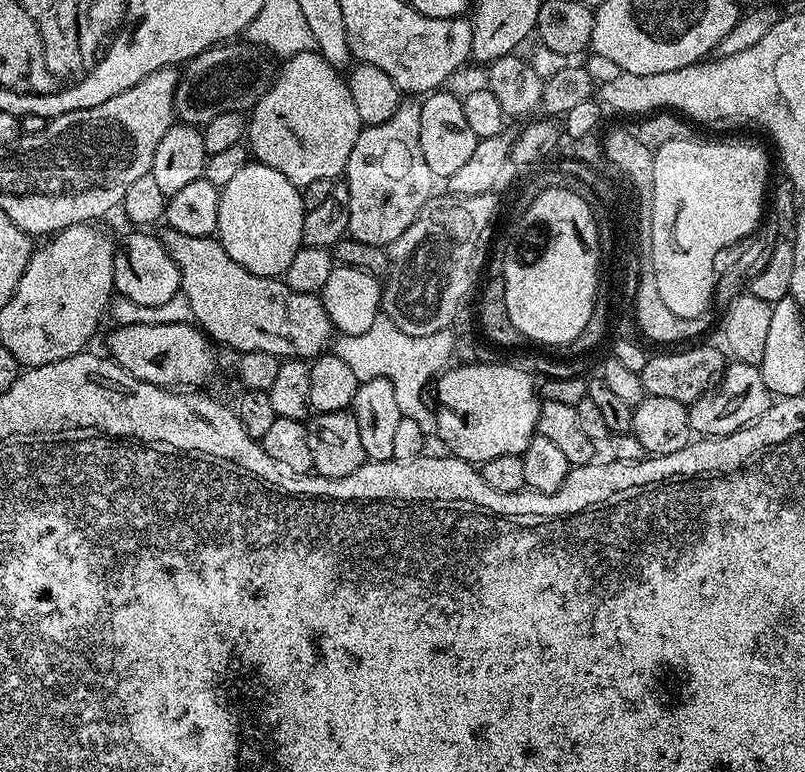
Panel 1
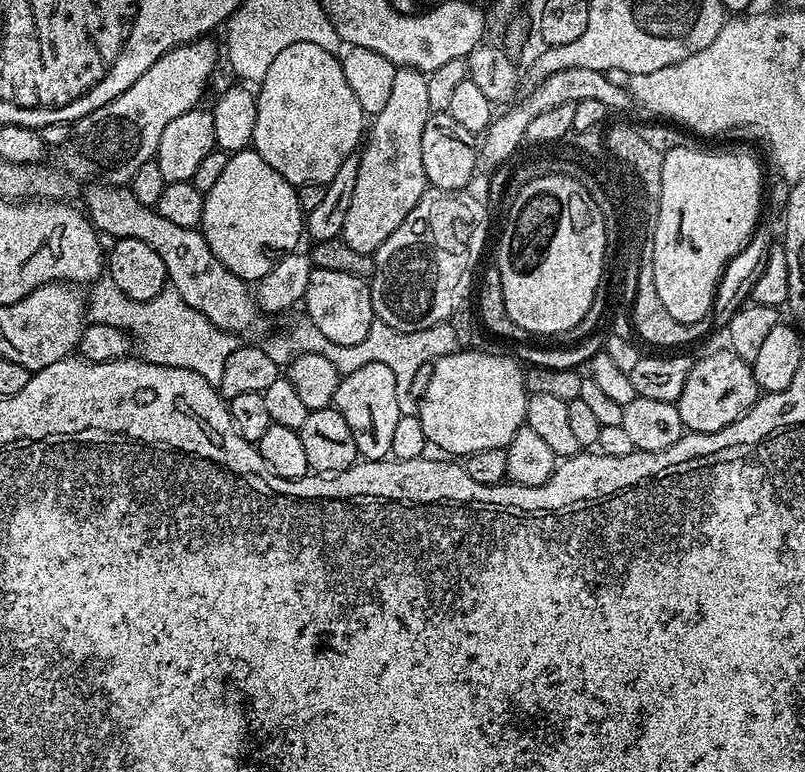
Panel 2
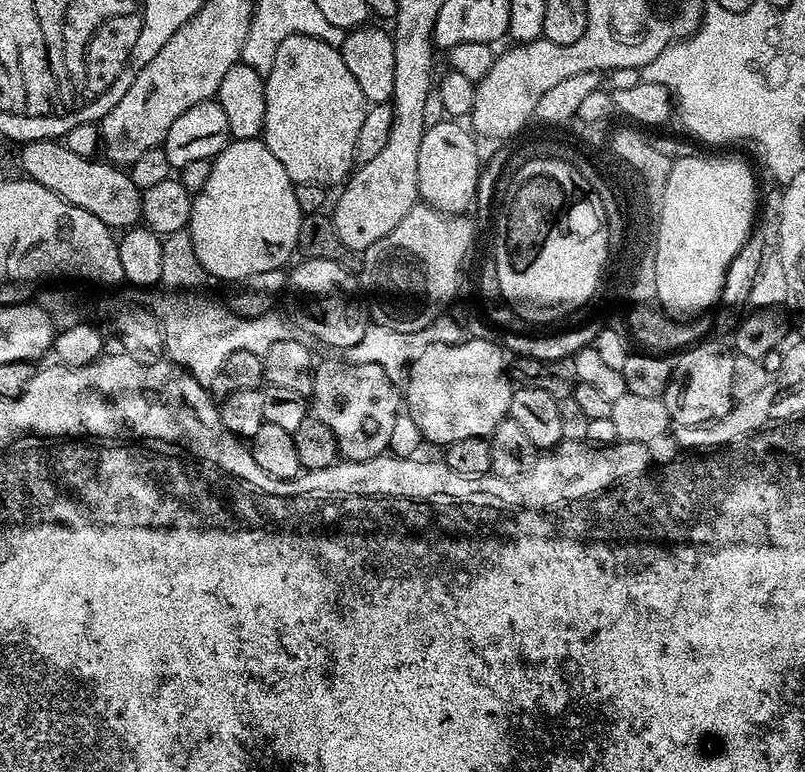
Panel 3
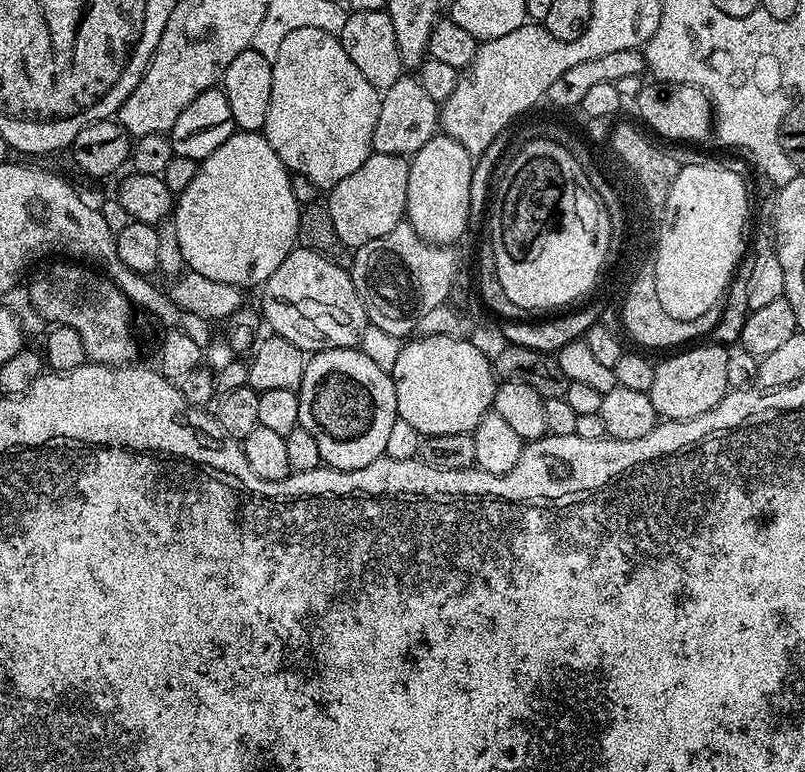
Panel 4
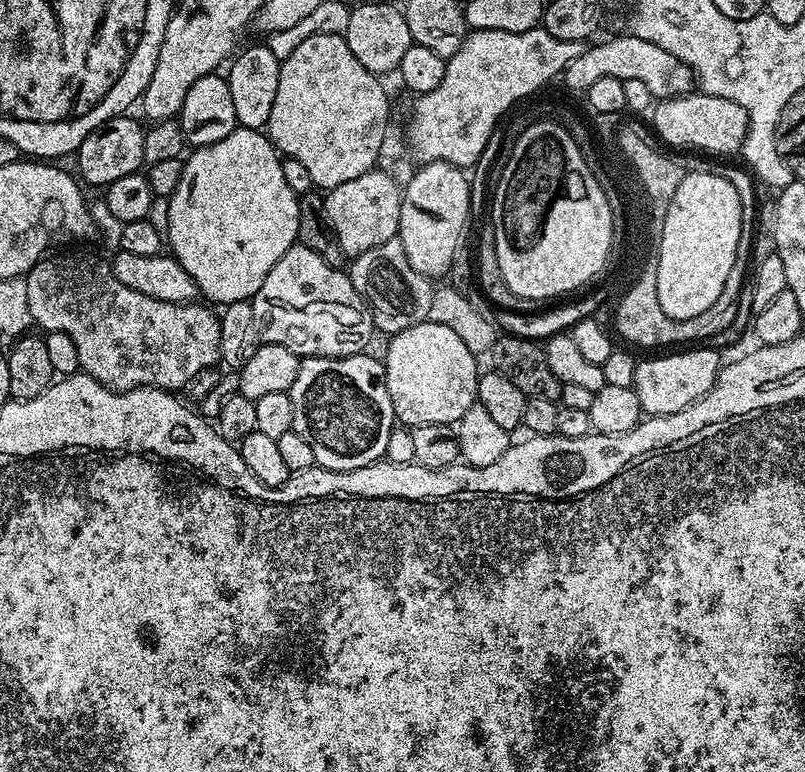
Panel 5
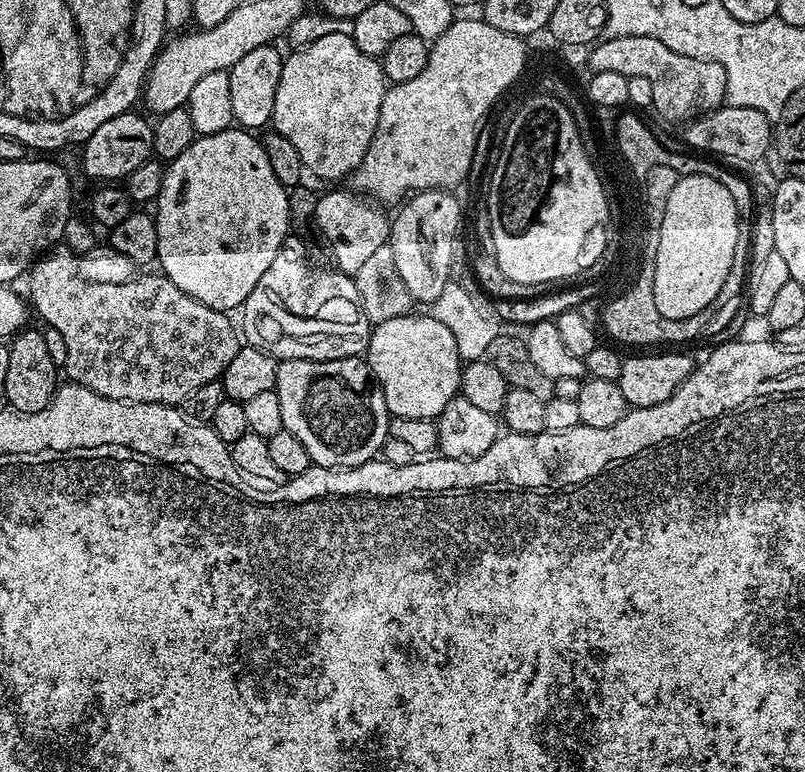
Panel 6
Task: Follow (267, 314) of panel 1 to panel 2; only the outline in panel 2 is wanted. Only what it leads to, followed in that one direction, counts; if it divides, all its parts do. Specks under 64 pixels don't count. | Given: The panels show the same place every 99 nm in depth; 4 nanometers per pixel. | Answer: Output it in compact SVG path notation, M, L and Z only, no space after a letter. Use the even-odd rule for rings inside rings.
M96 187L100 188L89 190L83 207L97 232L116 240L138 238L138 242L154 246L154 250L158 250L158 258L162 258L168 271L170 288L177 291L188 306L204 314L221 331L242 334L255 326L256 319L262 316L262 312L256 303L253 289L245 280L226 270L226 266L222 266L218 258L214 258L214 250L210 250L204 233L199 228L178 226L162 218L162 214L158 214L153 205L138 202L131 187Z

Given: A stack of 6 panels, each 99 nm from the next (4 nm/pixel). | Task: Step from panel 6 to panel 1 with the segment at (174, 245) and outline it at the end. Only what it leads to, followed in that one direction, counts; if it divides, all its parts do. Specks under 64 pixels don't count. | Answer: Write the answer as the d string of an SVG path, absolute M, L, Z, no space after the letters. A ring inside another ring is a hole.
M250 162L220 189L216 236L220 245L246 270L259 276L283 277L303 242L306 209L301 189L278 170Z

